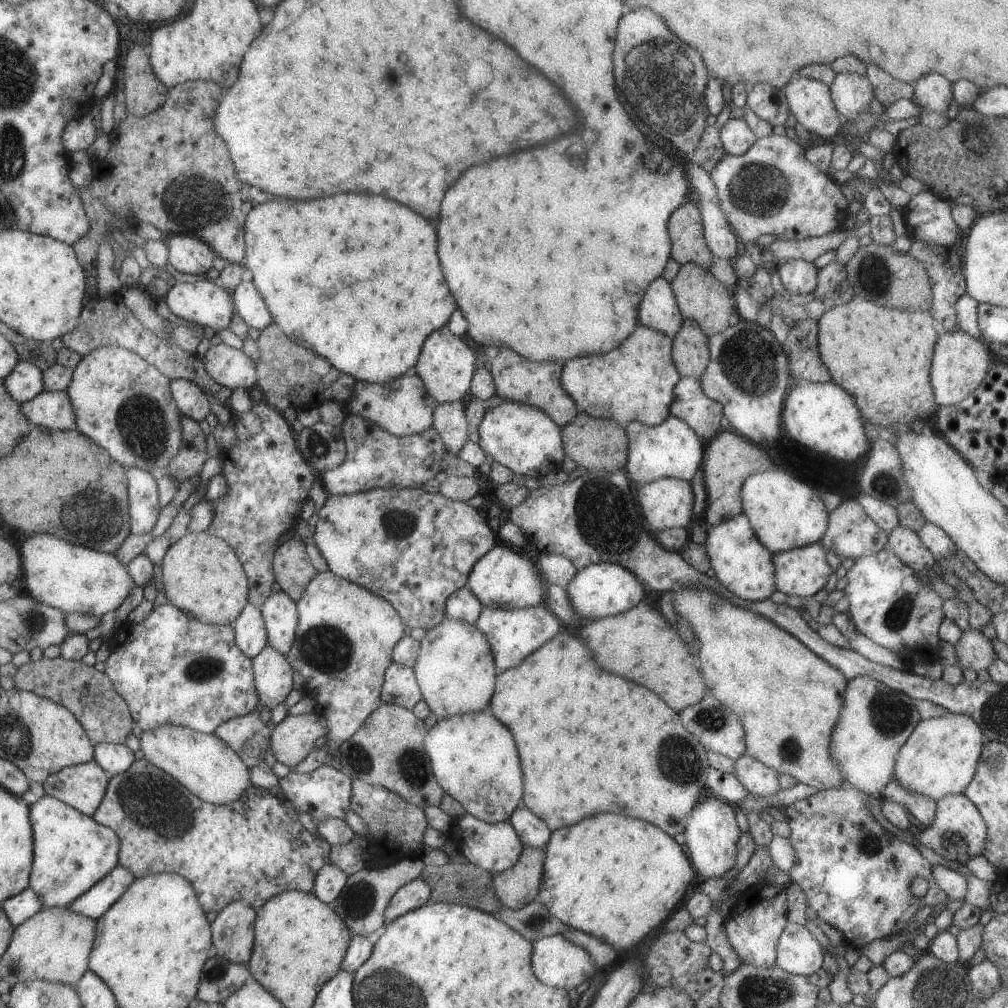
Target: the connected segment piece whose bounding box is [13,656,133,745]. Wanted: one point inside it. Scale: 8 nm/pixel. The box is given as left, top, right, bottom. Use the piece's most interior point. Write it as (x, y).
(88, 694)

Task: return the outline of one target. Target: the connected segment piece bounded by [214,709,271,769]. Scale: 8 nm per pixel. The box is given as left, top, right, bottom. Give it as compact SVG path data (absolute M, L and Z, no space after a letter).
M259 709L224 722L215 732L250 768L255 768L271 750L270 728L260 719Z

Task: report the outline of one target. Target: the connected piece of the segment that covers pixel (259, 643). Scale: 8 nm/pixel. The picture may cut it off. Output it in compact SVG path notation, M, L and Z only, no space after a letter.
M252 602L246 604L244 611L231 627L235 633L236 645L247 658L254 659L259 656L269 644L262 612Z

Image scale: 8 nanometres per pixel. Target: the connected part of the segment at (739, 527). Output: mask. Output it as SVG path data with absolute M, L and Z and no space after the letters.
M745 513L710 528L704 546L711 559L711 568L716 571L716 578L726 591L749 602L771 599L777 590L773 554L758 541Z

